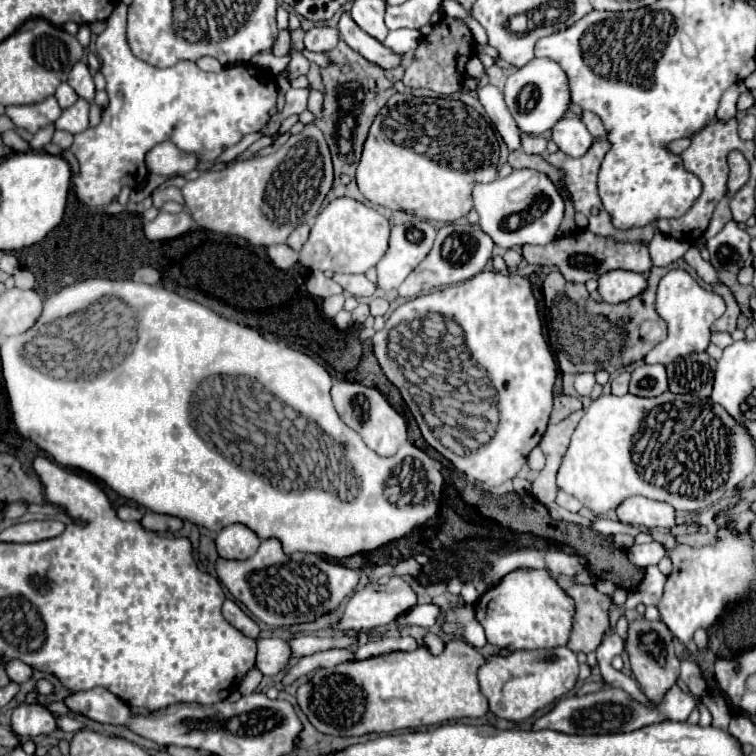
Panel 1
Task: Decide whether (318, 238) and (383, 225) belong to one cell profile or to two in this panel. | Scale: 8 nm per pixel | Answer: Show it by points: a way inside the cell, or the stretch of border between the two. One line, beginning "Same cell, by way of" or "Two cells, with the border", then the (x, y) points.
Same cell, by way of (350, 228)

